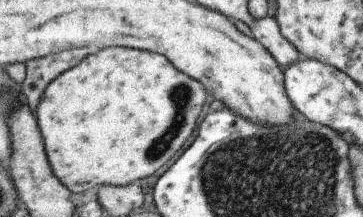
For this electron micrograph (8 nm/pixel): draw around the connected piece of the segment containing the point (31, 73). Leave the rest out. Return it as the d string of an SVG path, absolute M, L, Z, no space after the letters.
M71 48L31 59L24 63L25 77L20 83L20 90L29 111L34 116L39 97L41 97L41 93L43 93L43 89L45 89L49 81L77 65L87 57L89 52L87 48Z

